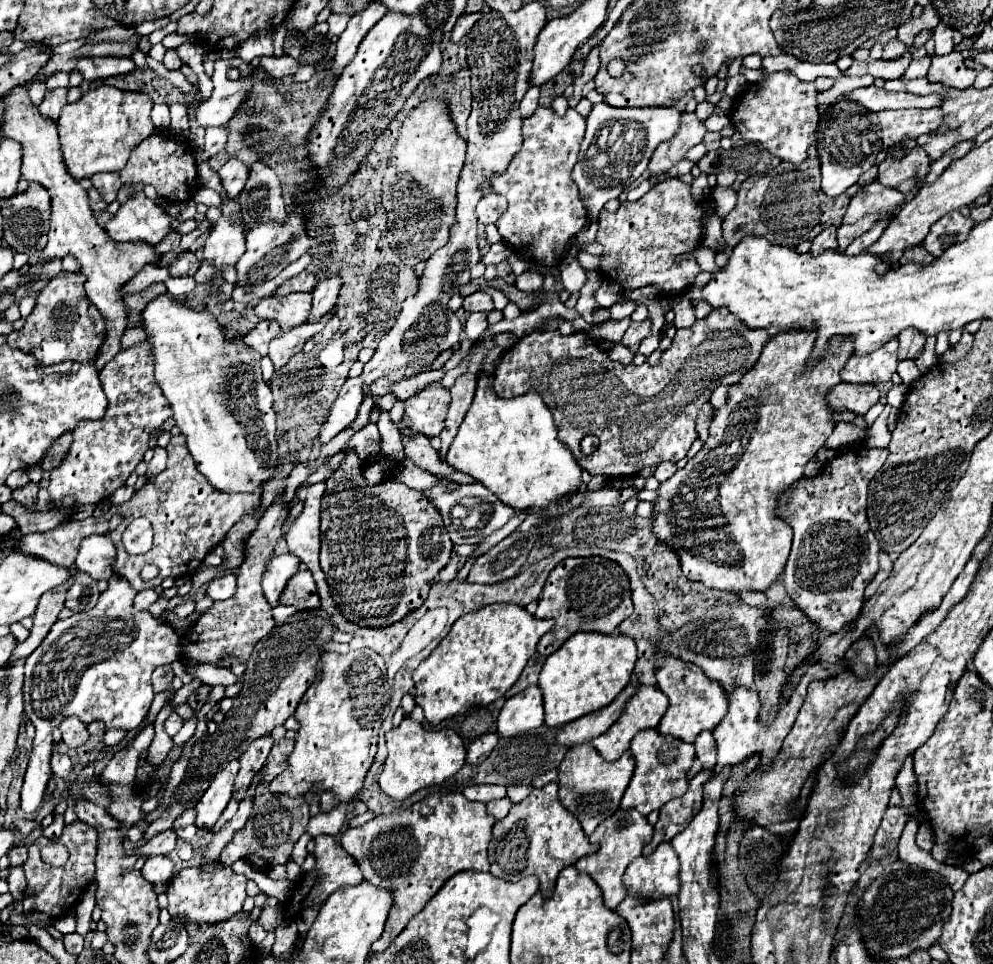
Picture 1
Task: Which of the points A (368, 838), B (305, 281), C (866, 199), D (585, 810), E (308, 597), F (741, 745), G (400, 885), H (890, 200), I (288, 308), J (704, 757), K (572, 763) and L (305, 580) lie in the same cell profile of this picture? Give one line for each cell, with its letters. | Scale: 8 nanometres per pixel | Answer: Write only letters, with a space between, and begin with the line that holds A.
A G
B
C H
D K
E L
F
I
J

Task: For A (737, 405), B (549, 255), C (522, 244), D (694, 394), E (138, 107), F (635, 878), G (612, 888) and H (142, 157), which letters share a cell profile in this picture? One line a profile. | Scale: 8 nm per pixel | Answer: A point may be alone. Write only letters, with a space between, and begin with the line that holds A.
A
B C
D
E
F
G
H

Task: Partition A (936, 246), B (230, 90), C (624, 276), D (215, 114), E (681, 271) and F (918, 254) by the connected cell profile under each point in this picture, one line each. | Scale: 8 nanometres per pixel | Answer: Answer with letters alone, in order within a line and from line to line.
A
B D
C E
F

